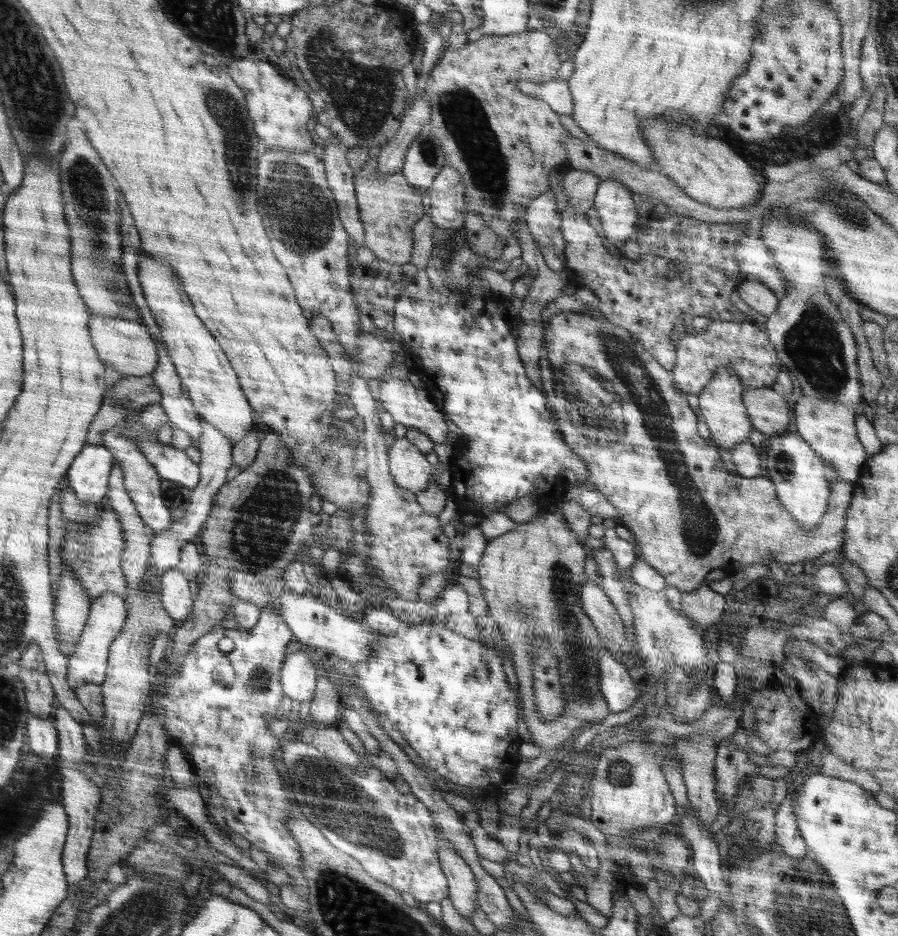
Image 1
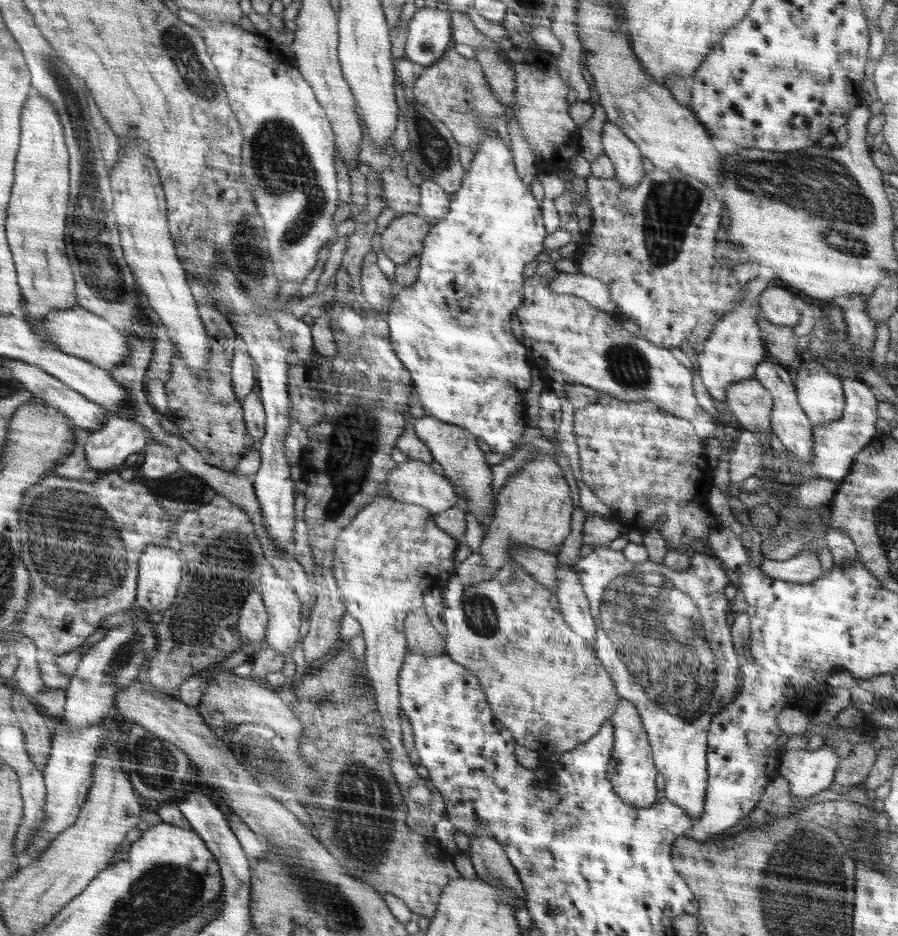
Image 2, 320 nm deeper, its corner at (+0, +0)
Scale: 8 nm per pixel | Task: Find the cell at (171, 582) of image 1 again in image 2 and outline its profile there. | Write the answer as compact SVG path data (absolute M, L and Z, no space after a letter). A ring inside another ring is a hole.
M168 545L148 546L139 560L135 603L150 614L165 611L180 588L181 565L179 555Z

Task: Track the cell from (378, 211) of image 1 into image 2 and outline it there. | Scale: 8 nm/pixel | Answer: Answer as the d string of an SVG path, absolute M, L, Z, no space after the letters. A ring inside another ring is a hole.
M422 214L398 216L382 232L381 248L396 265L406 264L422 254L431 227L429 219Z

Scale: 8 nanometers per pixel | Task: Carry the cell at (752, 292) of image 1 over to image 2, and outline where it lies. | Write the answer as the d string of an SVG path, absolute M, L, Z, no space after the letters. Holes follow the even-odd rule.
M767 287L758 298L761 315L771 324L796 327L800 320L800 313L794 305L794 297L790 289Z

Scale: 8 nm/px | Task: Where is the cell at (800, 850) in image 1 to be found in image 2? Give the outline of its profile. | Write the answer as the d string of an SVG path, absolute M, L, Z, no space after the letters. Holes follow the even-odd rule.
M822 745L811 752L807 749L791 750L782 752L778 773L790 781L790 798L796 804L800 804L801 802L806 802L808 798L818 796L818 793L822 792L822 790L834 787L833 778L840 761L839 754L835 751L835 748L828 745Z

